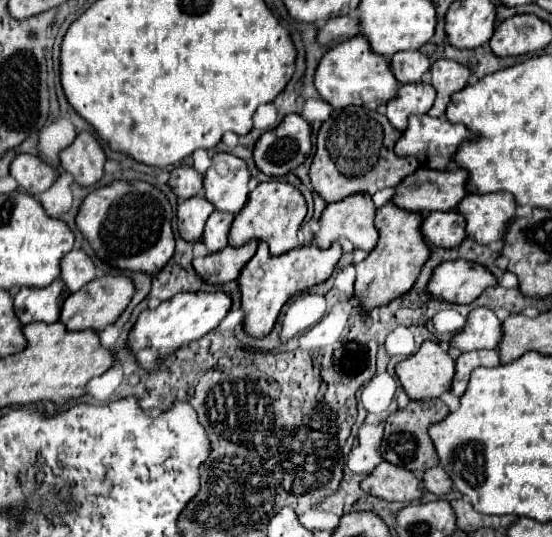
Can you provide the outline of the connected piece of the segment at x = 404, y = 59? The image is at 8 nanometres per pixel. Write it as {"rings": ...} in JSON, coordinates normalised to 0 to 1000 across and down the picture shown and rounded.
{"rings":[[[723,95],[708,106],[708,125],[723,155],[755,155],[777,132],[781,114],[763,95]]]}

